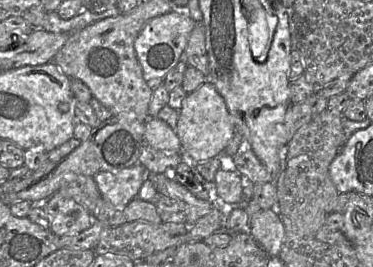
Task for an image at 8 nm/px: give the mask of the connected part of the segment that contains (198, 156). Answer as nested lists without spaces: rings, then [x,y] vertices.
[[[207,80],[198,89],[187,94],[179,110],[177,135],[182,143],[182,150],[187,151],[195,161],[219,156],[232,140],[235,131],[225,100],[210,81]]]

